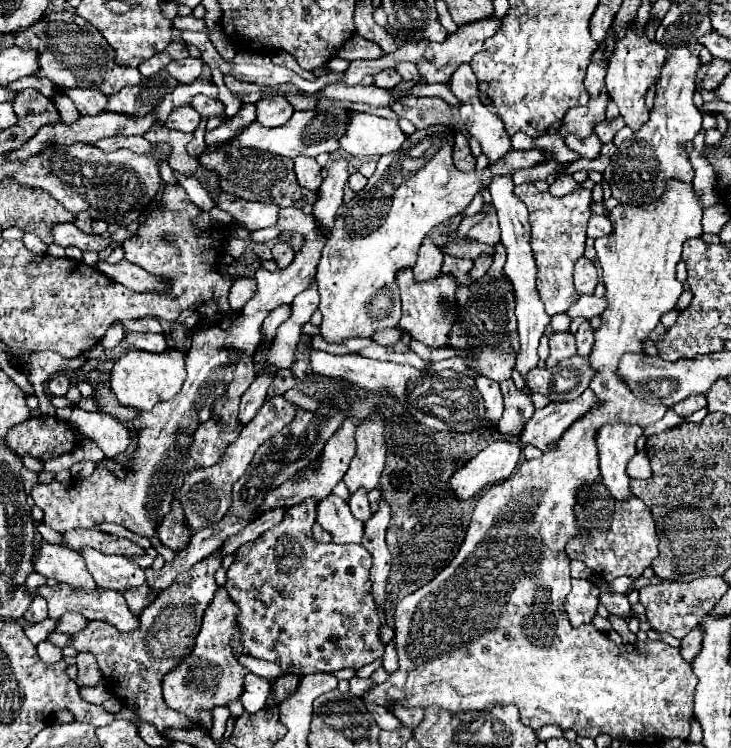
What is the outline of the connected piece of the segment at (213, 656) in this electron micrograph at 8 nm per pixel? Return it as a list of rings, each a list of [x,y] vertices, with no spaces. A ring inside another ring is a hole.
[[[219,587],[213,601],[205,609],[203,625],[201,625],[201,631],[197,635],[197,643],[191,655],[183,659],[167,677],[163,677],[165,703],[171,709],[195,721],[195,727],[201,725],[197,717],[199,709],[211,711],[215,705],[227,705],[229,701],[239,699],[243,691],[243,679],[249,671],[237,663],[237,659],[233,657],[233,649],[231,649],[231,637],[237,631],[237,615],[239,615],[239,607],[229,597],[227,589]]]

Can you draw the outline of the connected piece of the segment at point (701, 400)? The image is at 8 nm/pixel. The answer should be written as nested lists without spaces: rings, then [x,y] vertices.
[[[695,395],[695,397],[687,397],[687,399],[679,401],[677,405],[671,407],[671,411],[675,411],[675,413],[681,415],[681,417],[687,417],[687,415],[703,409],[705,405],[707,405],[707,403],[705,403],[705,395]]]

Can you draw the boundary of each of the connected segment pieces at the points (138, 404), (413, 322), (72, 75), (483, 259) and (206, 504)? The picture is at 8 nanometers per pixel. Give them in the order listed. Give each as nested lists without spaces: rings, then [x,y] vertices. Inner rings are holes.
[[[165,349],[163,353],[149,353],[149,351],[127,351],[115,365],[111,371],[111,389],[115,391],[119,403],[141,409],[141,411],[149,411],[153,409],[157,403],[167,401],[171,397],[175,397],[183,383],[185,383],[185,353],[179,349]]]
[[[399,269],[395,281],[401,291],[401,301],[403,301],[403,319],[399,321],[399,327],[411,333],[413,339],[429,347],[445,347],[447,333],[455,321],[457,283],[453,281],[451,273],[439,273],[439,277],[429,279],[429,281],[415,281],[411,269]]]
[[[73,11],[47,13],[35,25],[17,29],[11,35],[17,47],[37,51],[39,69],[35,71],[35,77],[45,77],[57,87],[89,87],[105,95],[113,95],[121,87],[137,85],[141,81],[141,73],[137,69],[115,63],[115,51],[99,33],[99,29]]]
[[[485,253],[481,257],[477,257],[477,259],[473,259],[473,269],[469,271],[469,277],[473,277],[473,279],[483,277],[489,271],[491,263],[493,263],[493,255],[485,255]]]
[[[275,395],[275,397],[267,399],[261,405],[259,413],[243,427],[243,433],[237,437],[237,441],[227,447],[227,453],[215,465],[211,465],[207,469],[191,469],[191,471],[185,473],[185,481],[183,481],[183,487],[179,491],[179,503],[183,507],[185,525],[191,533],[215,525],[227,513],[227,509],[231,505],[231,487],[243,475],[247,465],[251,463],[251,457],[255,455],[255,449],[267,437],[275,435],[275,431],[279,431],[283,425],[287,425],[291,421],[291,417],[295,415],[295,409],[297,407],[289,401],[285,401],[285,397],[281,397],[281,395]]]

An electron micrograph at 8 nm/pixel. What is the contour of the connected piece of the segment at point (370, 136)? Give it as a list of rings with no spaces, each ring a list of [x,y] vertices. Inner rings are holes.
[[[347,111],[347,131],[339,139],[343,151],[355,157],[381,157],[397,151],[405,141],[405,133],[397,121],[383,119],[365,111]]]

